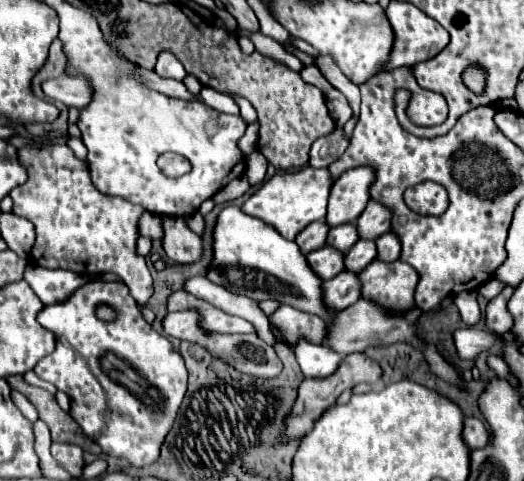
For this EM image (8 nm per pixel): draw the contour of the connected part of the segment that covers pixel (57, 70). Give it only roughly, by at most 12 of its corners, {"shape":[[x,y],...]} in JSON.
{"shape":[[59,39],[32,80],[33,93],[44,98],[40,84],[63,75],[65,55]]}

